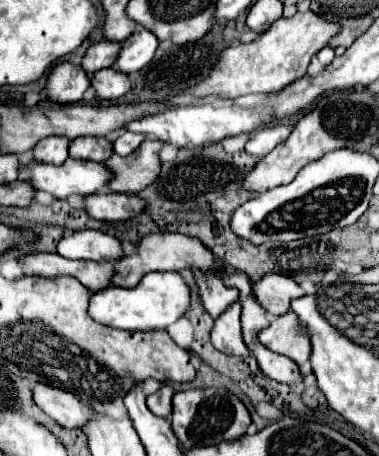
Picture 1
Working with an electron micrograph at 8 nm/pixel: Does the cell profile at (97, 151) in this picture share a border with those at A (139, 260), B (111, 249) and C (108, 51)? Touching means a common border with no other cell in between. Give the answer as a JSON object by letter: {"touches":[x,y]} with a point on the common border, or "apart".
{"A":"apart","B":"apart","C":"apart"}

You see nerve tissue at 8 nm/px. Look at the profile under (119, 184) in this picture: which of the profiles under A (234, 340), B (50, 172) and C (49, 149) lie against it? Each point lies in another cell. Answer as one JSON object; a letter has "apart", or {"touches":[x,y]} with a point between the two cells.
{"A":"apart","B":{"touches":[110,173]},"C":"apart"}

